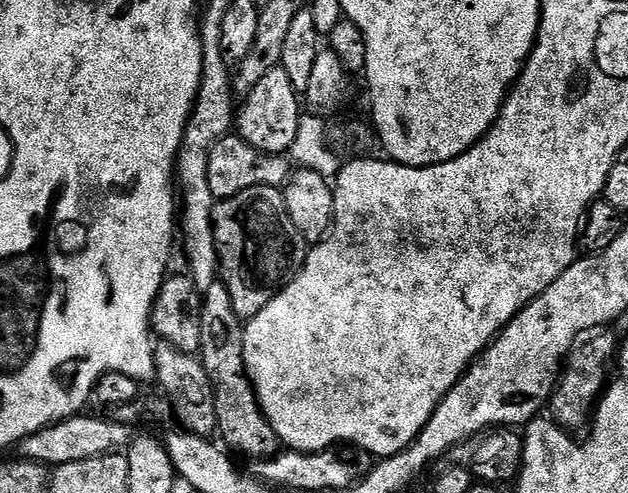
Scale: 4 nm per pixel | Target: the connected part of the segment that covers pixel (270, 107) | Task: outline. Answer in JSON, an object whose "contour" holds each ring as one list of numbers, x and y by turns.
{"contour":[[281,66,269,69,248,95,242,96,233,124,234,130,253,149,261,149,265,153,283,155,290,152,297,134,299,116,301,114,301,95,293,89,293,81,289,81,289,73]]}

